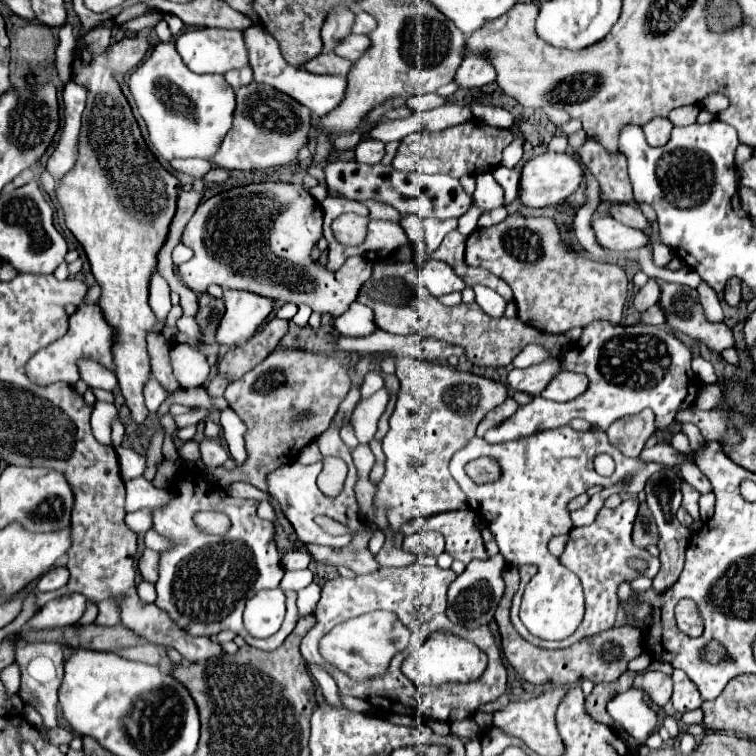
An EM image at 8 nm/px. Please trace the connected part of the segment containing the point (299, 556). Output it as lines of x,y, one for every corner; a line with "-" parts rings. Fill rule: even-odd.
293,550
285,554
285,560
281,562
281,566
289,570
301,570
301,568
307,568
309,562
311,562
311,554
307,550

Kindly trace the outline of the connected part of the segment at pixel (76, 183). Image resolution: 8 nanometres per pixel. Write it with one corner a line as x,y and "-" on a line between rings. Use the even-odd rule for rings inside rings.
141,30
137,36
127,36
121,42
107,48
101,56
91,56
87,52
79,52
77,60
73,62
73,80
89,88
89,100
87,108
83,112
83,126
79,132
79,154
75,166
59,180
57,186
57,200
65,212
65,224
73,232
73,236
81,242
91,272
101,286
101,298
99,308
109,320
107,324
115,330
113,338
113,372
119,380
119,390
125,398
127,408
131,410
131,418
137,426
143,426
149,410
145,406
143,388
151,376
151,358
147,352
147,334
159,332
157,320
153,316
153,310
149,306
149,280
151,274
157,270
157,252
163,248
169,226
173,222
175,210
177,210
177,196
179,196
179,180
171,176
159,160
153,156
153,152
147,148
139,126
131,114
131,106
127,104
125,96
119,90
119,84
115,82
115,72
129,72
145,58
149,50
149,34
151,30

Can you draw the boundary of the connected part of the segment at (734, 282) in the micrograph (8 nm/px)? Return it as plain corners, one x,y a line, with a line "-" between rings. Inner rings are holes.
731,278
731,280
727,282
727,286
725,286
725,296
723,296
723,298
727,300
727,304
737,306
737,302
741,300
741,280
739,280
739,278

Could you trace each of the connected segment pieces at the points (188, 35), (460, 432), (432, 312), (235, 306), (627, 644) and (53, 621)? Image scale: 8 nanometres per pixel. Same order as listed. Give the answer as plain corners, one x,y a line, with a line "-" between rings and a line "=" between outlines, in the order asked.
197,28
183,32
175,40
177,52
181,54
183,62
187,64
189,70
197,74
225,74
227,70
241,68
245,66
247,60
247,50
243,44
243,32
237,30
221,30
221,28
=
411,356
397,358
395,366
401,390
389,418
389,432
383,438
387,460
375,502
389,510
389,526
395,534
393,542
401,548
403,522
435,516
437,512
469,508
465,494
449,474
449,460
475,436
475,428
483,416
505,402
507,388
497,380
=
415,262
375,264
373,276
365,282
365,288
361,288
361,296
357,296
357,302
373,310
375,324
381,330
391,334
413,332
421,334
421,338
435,338
453,346
461,346
465,350
465,358
477,366
507,366
527,344
539,344
551,356
561,356
569,346
563,334
537,332
537,328
529,328
517,318
491,318
475,302
443,306
423,286
=
225,290
223,302
227,310
215,334
215,342
219,346
245,344
273,310
273,300
237,290
=
505,568
503,572
503,580
505,580
505,594
497,606
495,612
495,620
499,624
499,632
501,632
501,644
503,644
503,652
509,660
509,664
517,670
517,674
531,682
531,684
543,684
543,682
555,682
555,684
573,684
579,678
587,678
593,684
599,682
613,682
617,680
625,670
629,660
633,660
635,656
641,654
643,650
643,636
639,630
631,628
631,626
619,626
619,628
611,628
605,632
599,632
597,636
589,636
581,642
575,642
569,648
563,650
545,650
539,646
529,644
527,640
523,640
517,630
513,628
511,620
509,620
509,608
511,608
511,598
519,588
519,570
517,568
=
69,594
47,602
31,620
29,626
35,630
73,626
85,614
87,600
83,594

